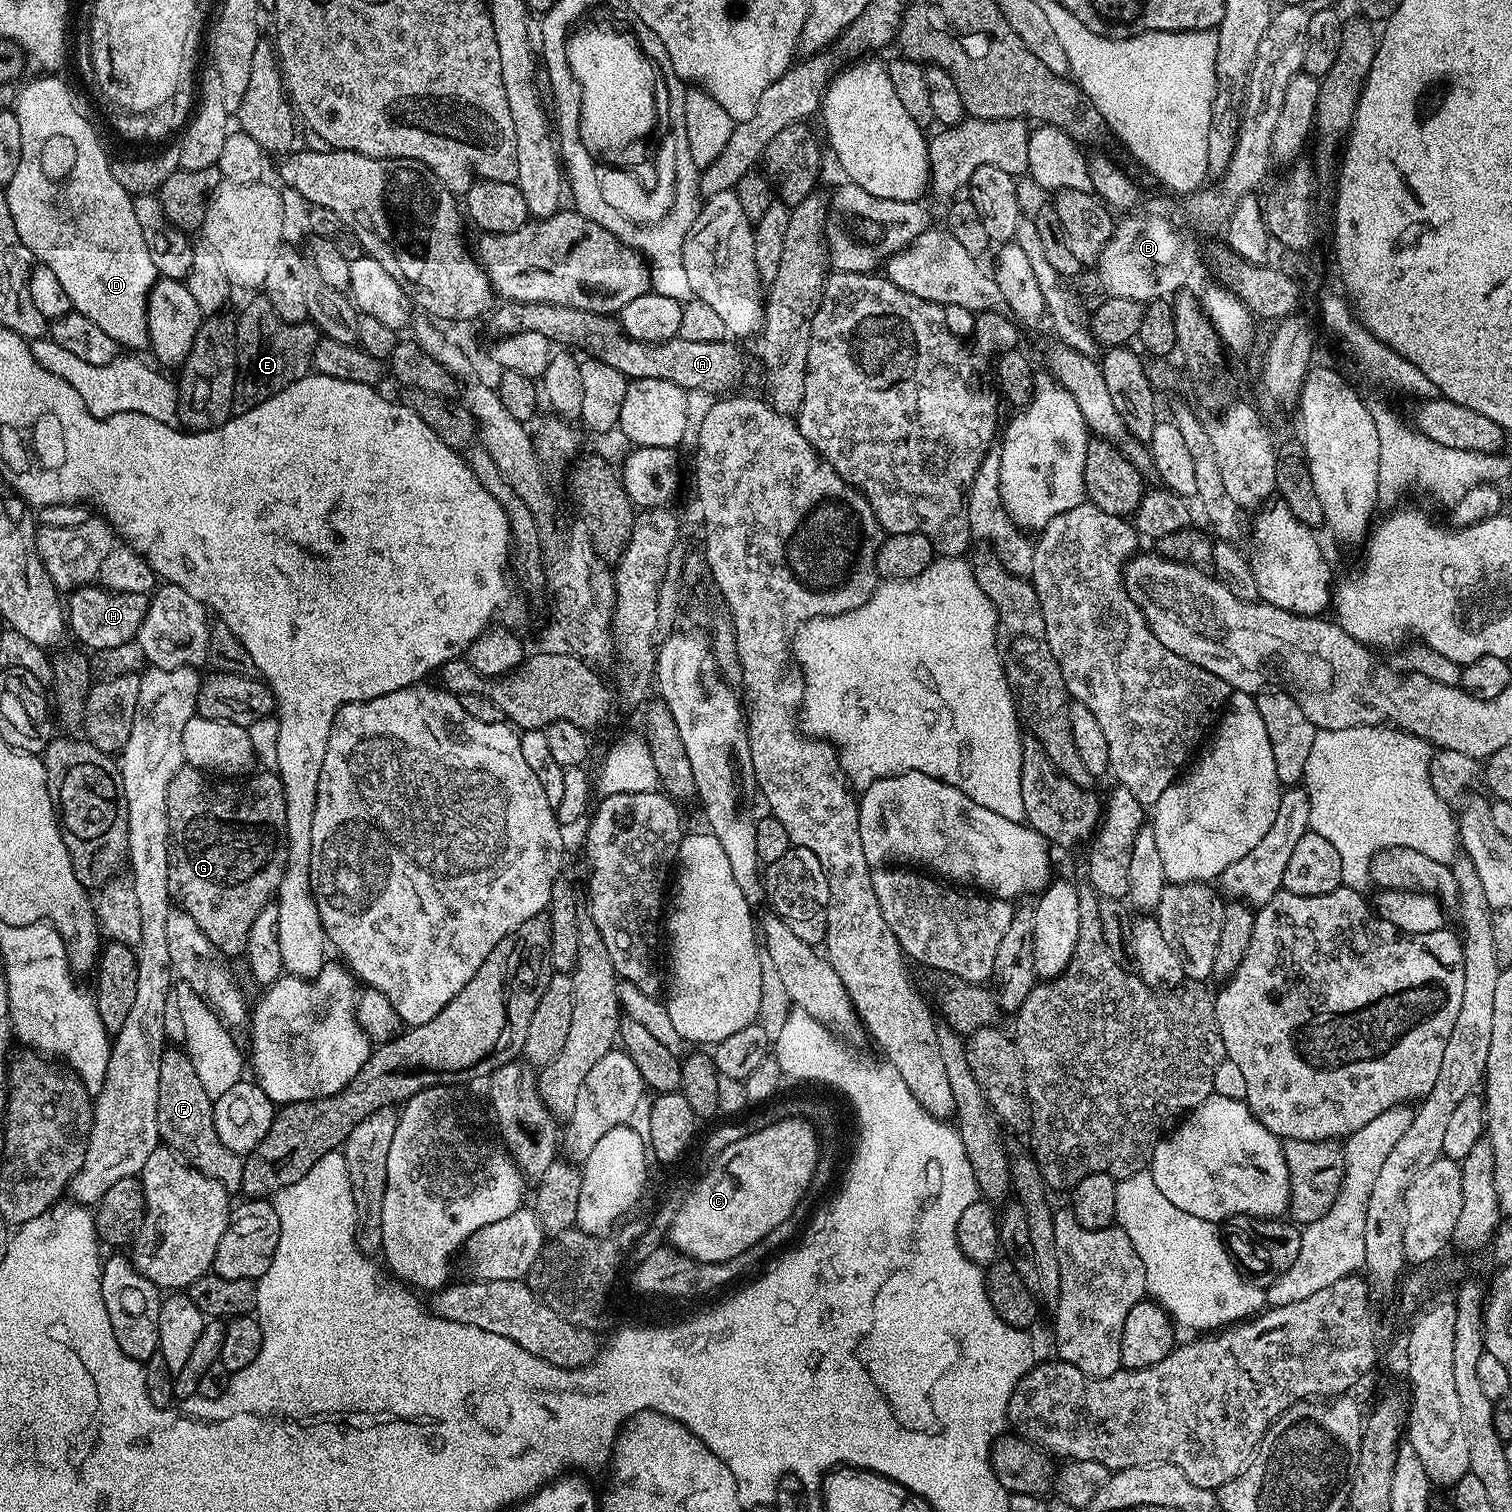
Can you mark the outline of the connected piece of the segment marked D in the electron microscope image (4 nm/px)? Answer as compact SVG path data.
M44 74L39 78L41 80L30 81L17 94L16 105L14 105L18 126L22 130L22 162L18 162L18 171L14 173L14 179L6 185L10 218L14 218L14 230L18 230L18 238L22 238L26 250L30 250L39 263L50 266L50 270L54 270L54 274L58 277L58 283L61 284L62 290L66 290L66 298L70 298L75 312L90 318L90 322L96 323L104 333L110 334L110 338L114 338L114 342L118 342L121 349L140 354L143 348L145 351L149 347L148 293L156 285L158 273L150 254L146 251L146 241L142 239L142 229L138 227L138 217L134 214L132 205L133 195L124 190L121 183L116 182L113 175L110 174L110 156L104 153L104 148L100 145L100 140L96 137L91 122L80 113L80 108L76 105L71 90L59 80L61 77L56 74Z

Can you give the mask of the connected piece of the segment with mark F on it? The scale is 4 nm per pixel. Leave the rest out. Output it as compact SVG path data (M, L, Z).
M169 1047L158 1066L158 1134L161 1141L190 1167L206 1174L206 1178L214 1178L223 1188L239 1189L244 1164L241 1153L222 1146L222 1138L218 1138L218 1130L214 1130L214 1102L206 1090L202 1090L202 1082L187 1051L177 1048Z

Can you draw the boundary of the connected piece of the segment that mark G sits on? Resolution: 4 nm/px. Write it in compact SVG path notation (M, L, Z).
M185 766L170 778L168 787L172 891L178 900L180 896L179 907L198 922L202 934L225 957L239 957L245 951L250 928L280 889L286 866L282 782L275 771L260 771L264 772L257 771L243 782L217 782L199 768Z

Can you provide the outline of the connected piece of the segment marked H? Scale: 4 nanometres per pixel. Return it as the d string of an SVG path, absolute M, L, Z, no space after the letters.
M103 586L75 589L66 600L66 624L85 649L97 652L134 640L146 618L149 597L143 592L109 592Z

